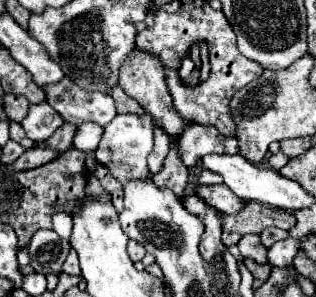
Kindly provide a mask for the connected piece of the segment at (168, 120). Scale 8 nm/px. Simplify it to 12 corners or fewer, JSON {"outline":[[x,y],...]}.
{"outline":[[125,60],[119,86],[171,138],[191,126],[173,108],[161,62]]}

